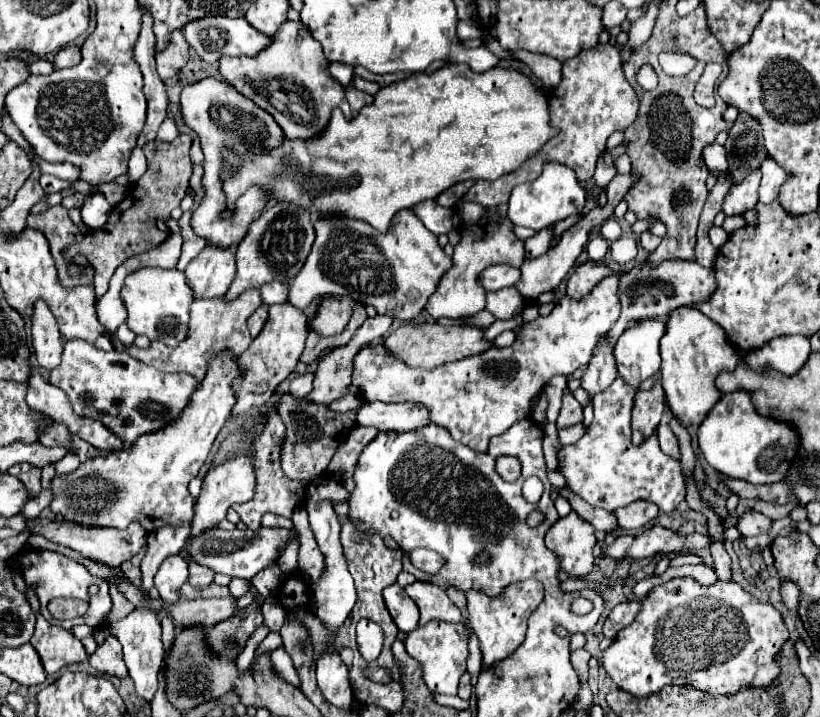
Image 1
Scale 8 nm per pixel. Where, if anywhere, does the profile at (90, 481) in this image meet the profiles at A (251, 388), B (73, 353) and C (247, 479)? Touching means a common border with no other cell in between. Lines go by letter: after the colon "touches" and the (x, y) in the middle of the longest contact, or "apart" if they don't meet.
A: touches (233, 385)
B: touches (172, 418)
C: touches (192, 509)

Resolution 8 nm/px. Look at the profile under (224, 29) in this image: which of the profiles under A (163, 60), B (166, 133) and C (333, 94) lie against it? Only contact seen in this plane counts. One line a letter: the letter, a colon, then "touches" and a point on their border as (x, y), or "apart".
A: touches (186, 40)
B: apart
C: touches (248, 56)

